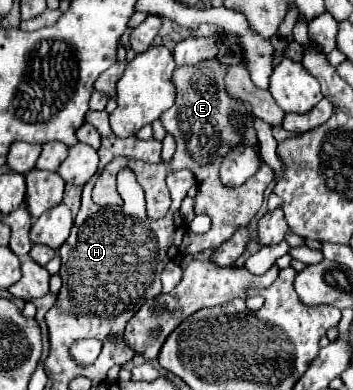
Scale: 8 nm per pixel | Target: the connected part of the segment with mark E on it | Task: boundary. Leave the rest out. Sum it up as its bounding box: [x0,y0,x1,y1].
[161,59,273,255]

